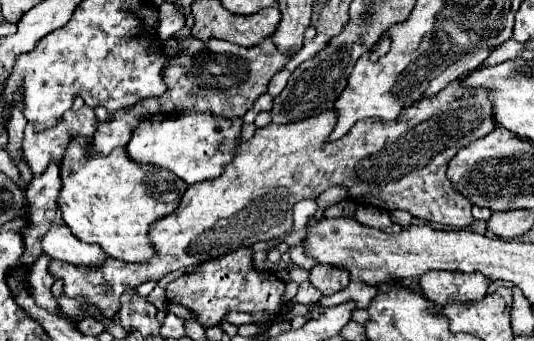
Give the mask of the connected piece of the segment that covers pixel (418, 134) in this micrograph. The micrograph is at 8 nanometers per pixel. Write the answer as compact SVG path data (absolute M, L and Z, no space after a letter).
M461 78L451 82L445 90L441 90L435 98L421 98L413 106L405 108L401 116L393 122L381 122L381 120L361 120L357 122L347 136L343 136L337 142L327 142L327 136L331 134L335 126L335 110L323 112L319 116L295 122L295 124L269 124L265 128L259 128L255 136L249 142L243 142L239 146L237 156L233 158L229 168L217 178L207 180L201 184L193 184L187 188L185 196L181 198L181 204L175 212L169 216L163 216L161 220L153 222L153 228L149 230L149 242L153 244L155 256L137 262L127 264L115 258L108 257L98 268L73 266L67 262L53 260L49 264L51 276L63 280L63 292L69 298L85 298L89 304L95 304L101 312L109 310L109 318L119 312L121 308L121 294L127 288L137 288L143 282L159 280L169 272L177 272L207 260L213 260L215 256L223 256L225 252L233 252L237 248L249 248L255 242L271 240L277 236L283 236L291 232L293 228L293 206L299 200L305 198L317 198L331 186L347 188L347 198L353 202L359 202L363 206L375 206L379 210L405 210L413 218L421 218L427 222L439 222L445 226L451 226L455 230L461 230L461 226L473 224L471 216L471 202L465 200L459 192L453 192L451 182L445 176L449 160L469 142L483 138L491 130L495 130L493 122L493 106L483 90L469 90L461 86Z

